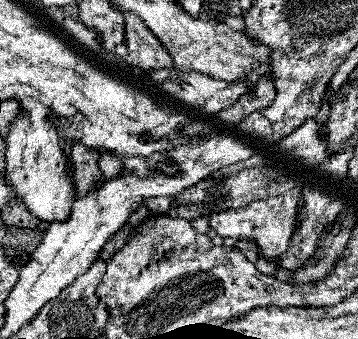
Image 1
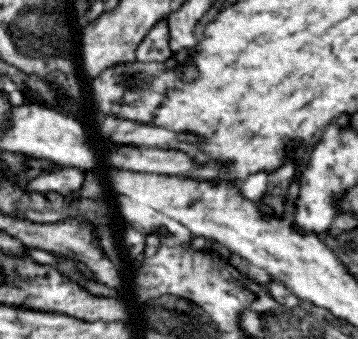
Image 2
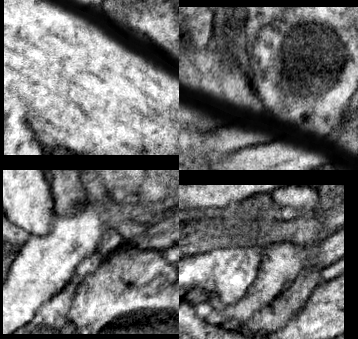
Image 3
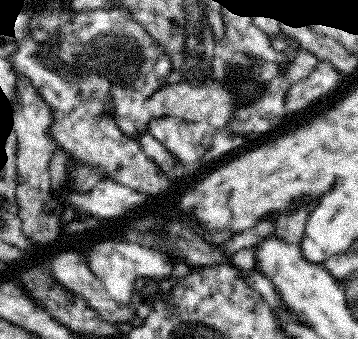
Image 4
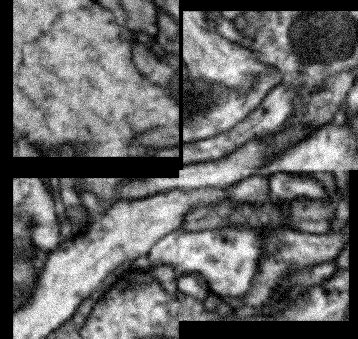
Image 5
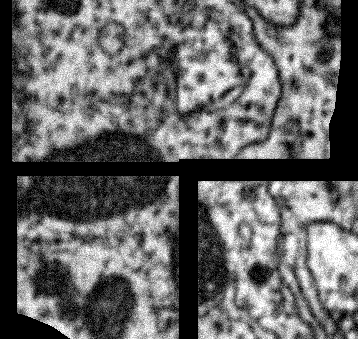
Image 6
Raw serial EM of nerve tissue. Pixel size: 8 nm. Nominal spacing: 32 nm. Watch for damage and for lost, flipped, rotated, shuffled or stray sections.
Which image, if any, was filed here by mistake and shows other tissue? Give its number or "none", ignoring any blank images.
6

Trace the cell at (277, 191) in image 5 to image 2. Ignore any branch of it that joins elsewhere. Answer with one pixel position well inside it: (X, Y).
(69, 180)

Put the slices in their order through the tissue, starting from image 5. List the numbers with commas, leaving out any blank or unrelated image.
5, 2, 1, 3, 4

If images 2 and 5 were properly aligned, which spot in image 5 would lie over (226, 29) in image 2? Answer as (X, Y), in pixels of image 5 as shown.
(93, 19)

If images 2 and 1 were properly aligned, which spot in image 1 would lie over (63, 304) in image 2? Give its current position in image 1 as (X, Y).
(356, 275)

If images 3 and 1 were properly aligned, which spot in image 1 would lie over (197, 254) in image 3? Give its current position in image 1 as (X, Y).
(240, 208)

